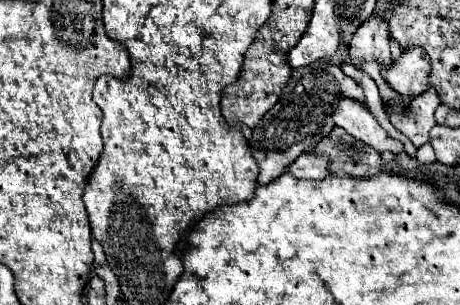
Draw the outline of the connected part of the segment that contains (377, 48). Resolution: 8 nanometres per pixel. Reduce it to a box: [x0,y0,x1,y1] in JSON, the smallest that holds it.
[349,18,391,70]

